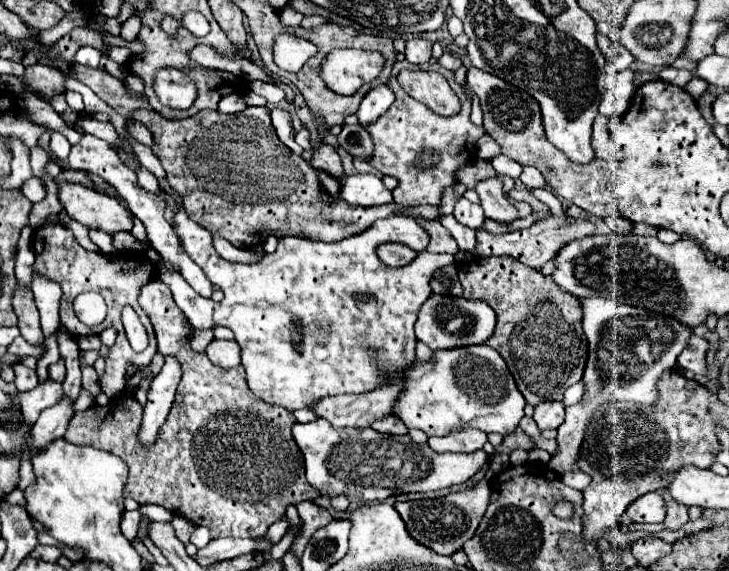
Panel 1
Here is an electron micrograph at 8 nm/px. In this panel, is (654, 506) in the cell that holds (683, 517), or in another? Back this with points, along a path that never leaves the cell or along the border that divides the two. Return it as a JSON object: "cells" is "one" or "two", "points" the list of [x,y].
{"cells":"two","points":[[660,491],[666,504],[666,518],[663,523]]}

